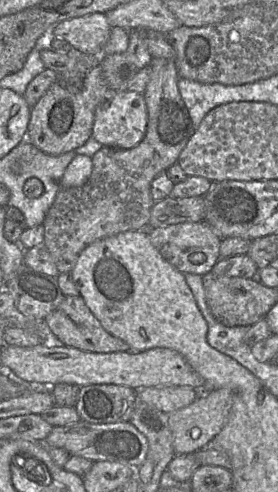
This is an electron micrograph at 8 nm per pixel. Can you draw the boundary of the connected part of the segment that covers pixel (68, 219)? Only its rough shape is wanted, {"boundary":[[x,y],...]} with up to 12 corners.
{"boundary":[[152,58],[144,139],[60,188],[43,245],[60,274],[148,227],[153,179],[193,136],[174,59]]}

